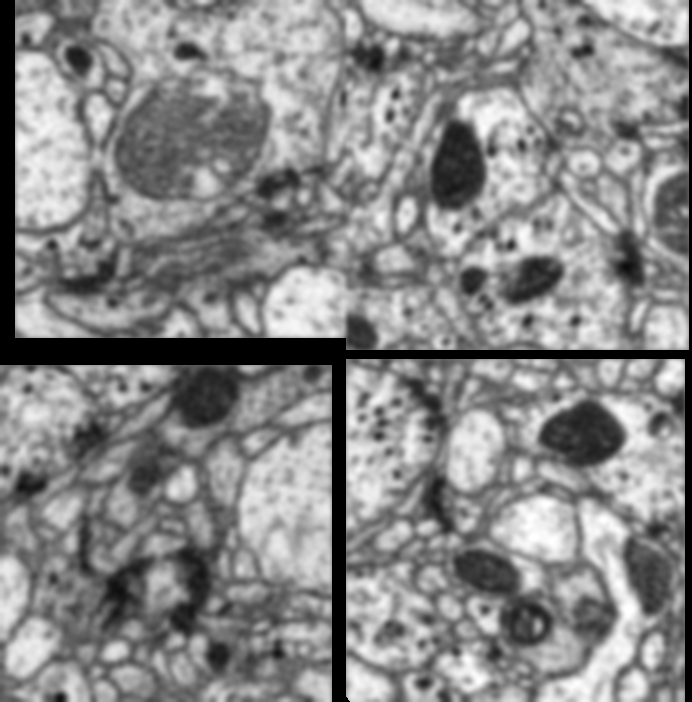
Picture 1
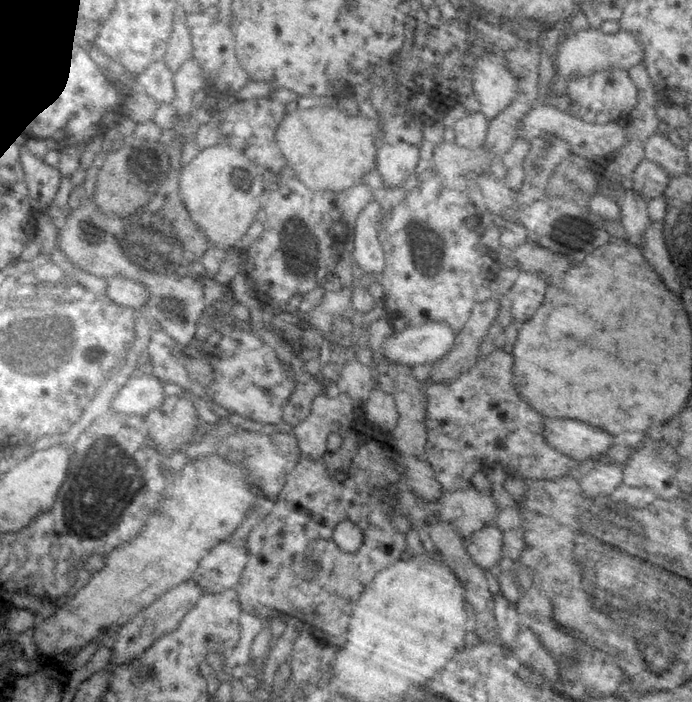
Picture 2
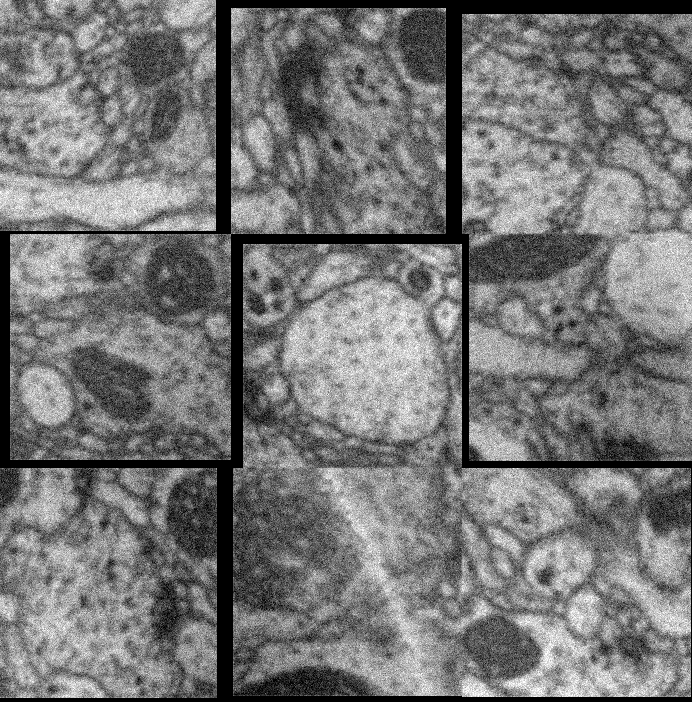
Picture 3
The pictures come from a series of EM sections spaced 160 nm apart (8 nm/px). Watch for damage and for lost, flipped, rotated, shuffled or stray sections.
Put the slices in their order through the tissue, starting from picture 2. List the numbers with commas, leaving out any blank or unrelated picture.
2, 1, 3

